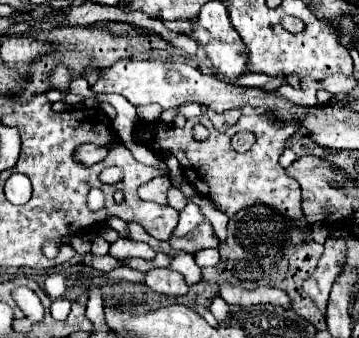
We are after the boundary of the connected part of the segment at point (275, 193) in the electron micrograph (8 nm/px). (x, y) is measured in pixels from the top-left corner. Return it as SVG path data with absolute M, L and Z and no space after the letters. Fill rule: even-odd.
M201 114L199 118L189 118L183 128L177 128L175 124L165 124L159 120L155 120L152 124L137 120L137 124L141 124L139 130L135 130L137 143L148 148L159 149L157 156L161 156L161 148L162 155L172 154L175 156L180 166L185 168L185 175L188 176L187 182L199 194L207 196L229 218L233 218L235 212L239 212L243 208L255 206L255 202L257 202L257 204L265 204L265 206L273 208L275 212L283 214L293 224L301 222L303 212L301 212L299 182L293 180L291 176L287 176L287 172L279 166L279 156L285 150L287 138L291 138L291 134L297 132L295 124L279 126L279 124L275 124L275 120L267 120L267 116L263 116L263 114L245 114L227 132L217 132L205 114ZM195 122L209 128L209 132L211 132L209 140L197 142L193 138L191 130L193 130ZM241 130L249 130L257 136L255 146L245 154L235 152L231 146L231 138Z

